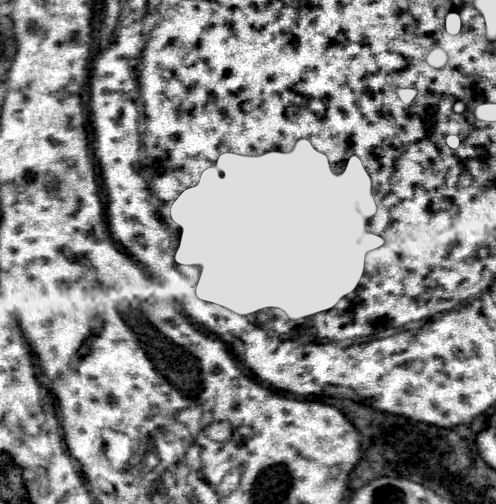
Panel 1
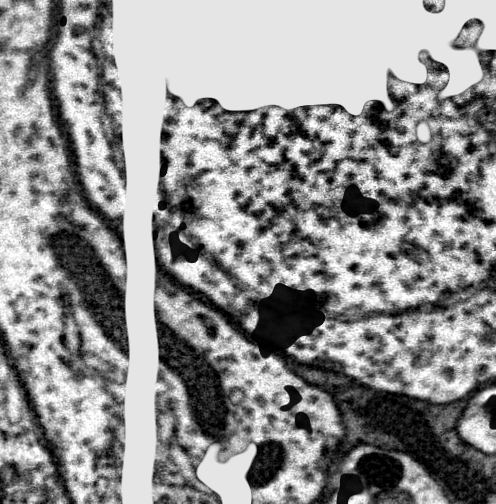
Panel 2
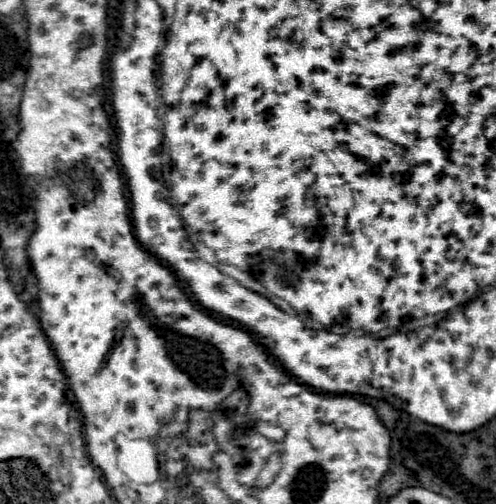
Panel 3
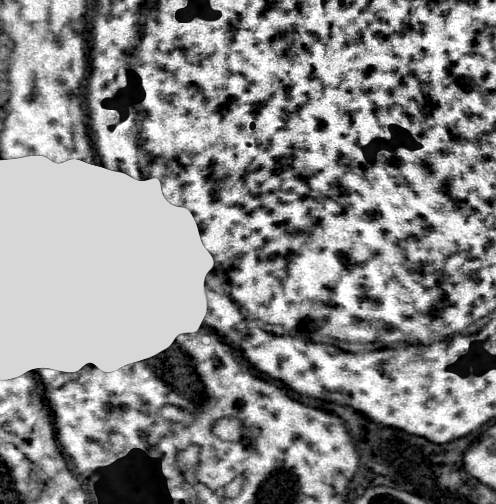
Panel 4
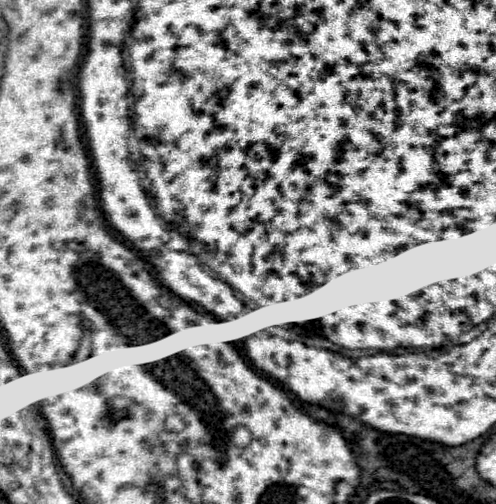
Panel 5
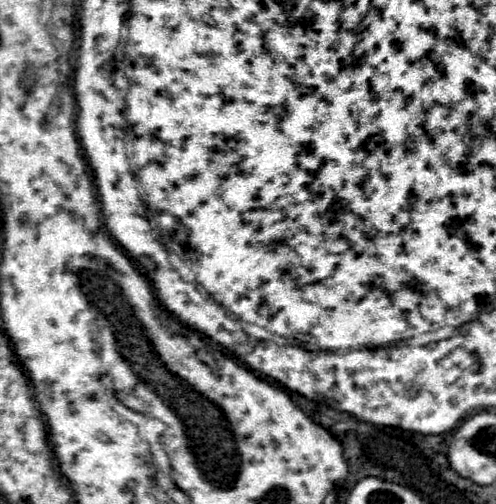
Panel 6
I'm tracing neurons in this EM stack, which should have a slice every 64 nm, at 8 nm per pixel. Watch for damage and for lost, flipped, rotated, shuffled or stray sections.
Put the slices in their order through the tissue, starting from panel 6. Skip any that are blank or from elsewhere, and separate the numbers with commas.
6, 2, 5, 4, 1, 3

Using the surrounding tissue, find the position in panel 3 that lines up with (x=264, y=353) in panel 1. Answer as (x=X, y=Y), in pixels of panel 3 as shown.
(x=299, y=346)

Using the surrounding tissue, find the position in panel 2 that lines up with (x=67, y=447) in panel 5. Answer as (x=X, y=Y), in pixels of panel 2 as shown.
(x=41, y=398)

